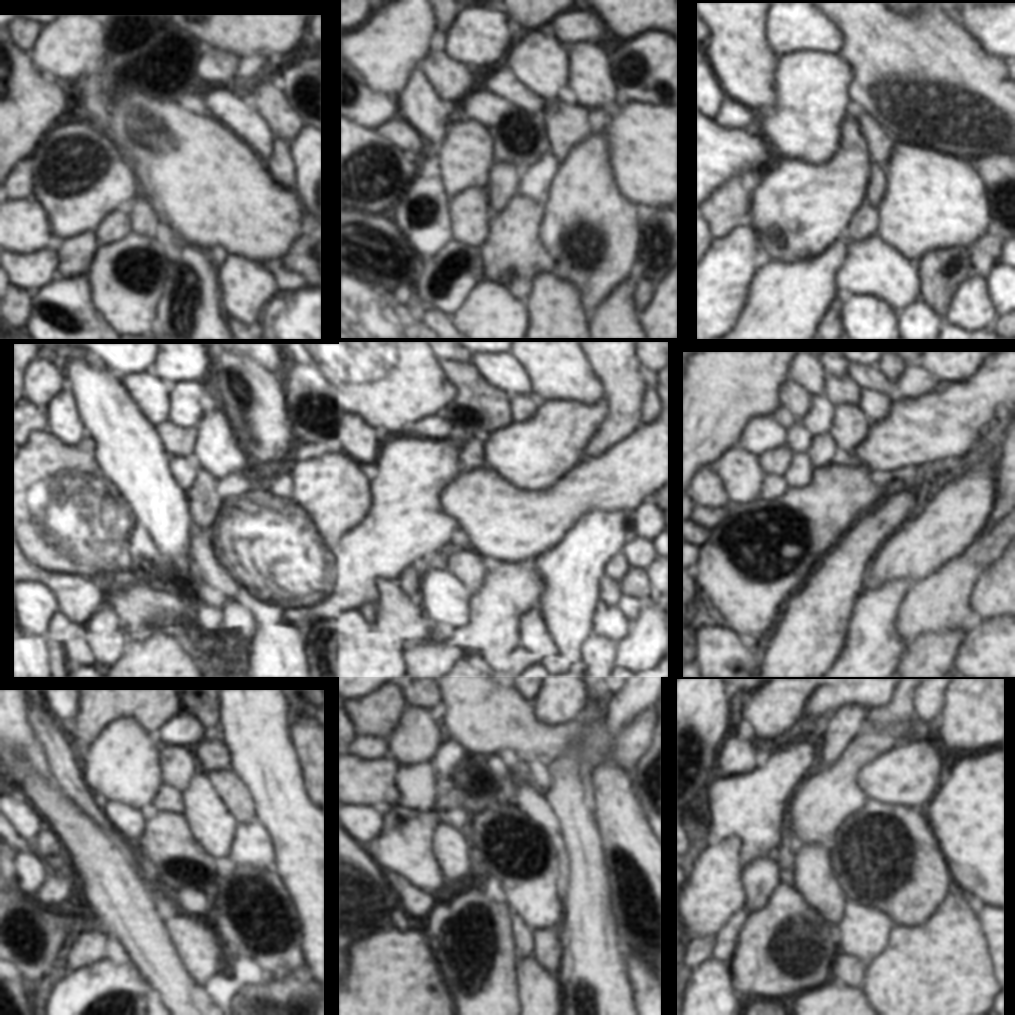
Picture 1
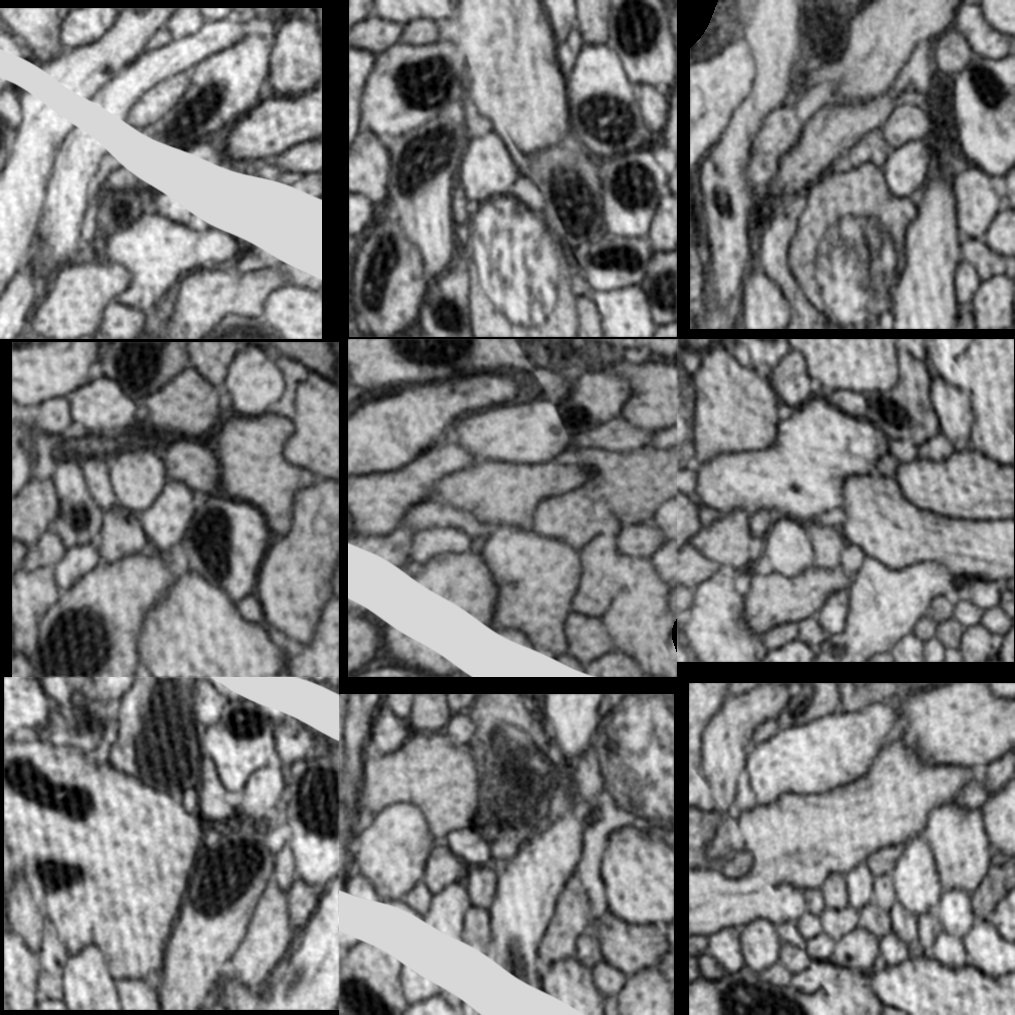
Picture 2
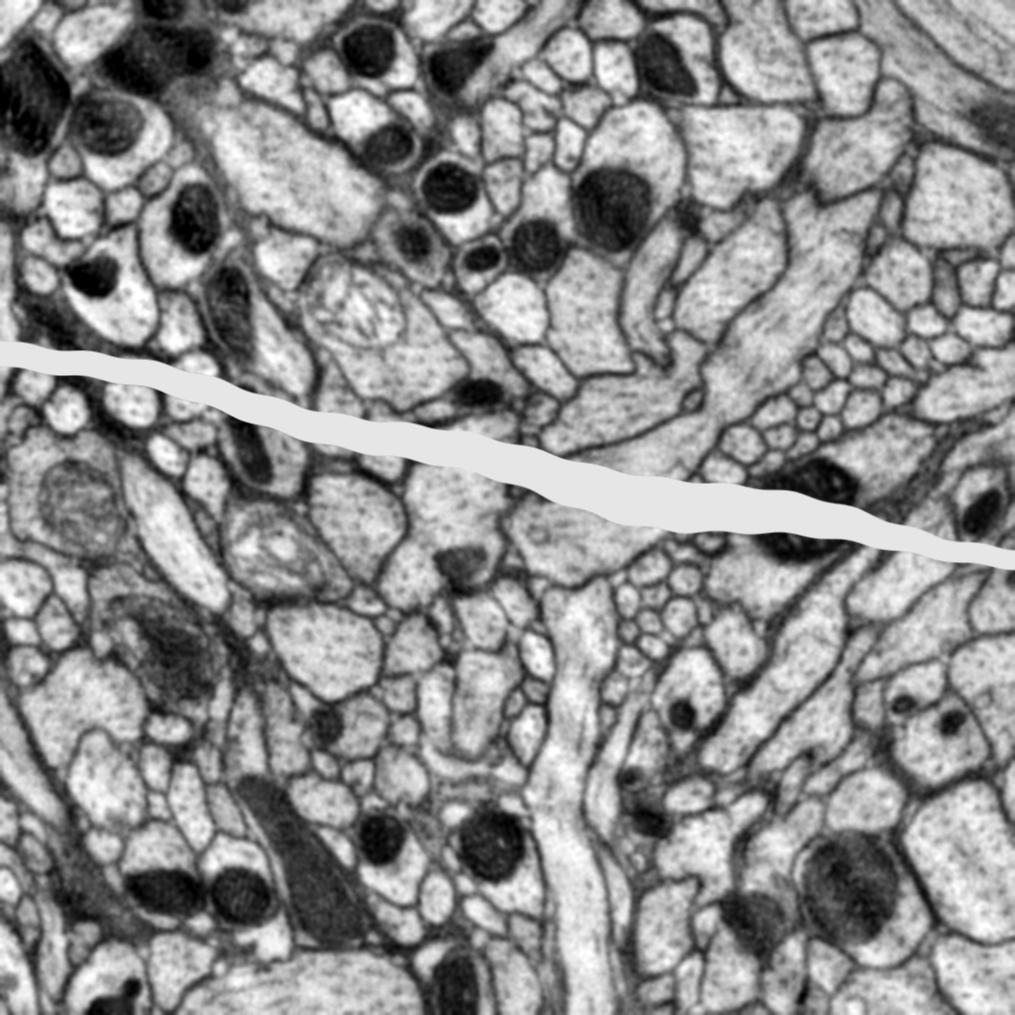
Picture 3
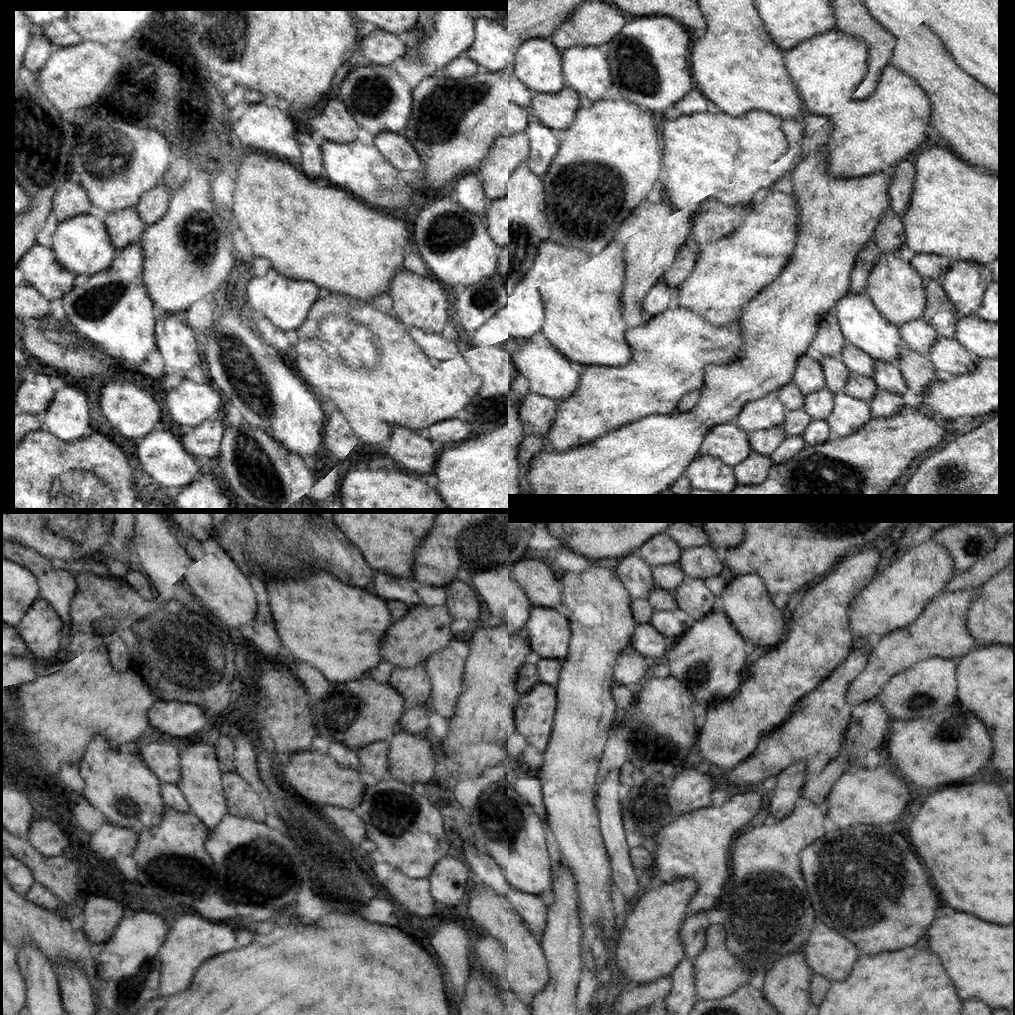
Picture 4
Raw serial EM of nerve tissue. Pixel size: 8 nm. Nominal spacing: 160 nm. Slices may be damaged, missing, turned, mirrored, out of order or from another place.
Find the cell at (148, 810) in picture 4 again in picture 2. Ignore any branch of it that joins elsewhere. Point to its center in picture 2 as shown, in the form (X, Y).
(394, 852)

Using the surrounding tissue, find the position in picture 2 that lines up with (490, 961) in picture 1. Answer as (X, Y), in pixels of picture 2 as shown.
(244, 892)

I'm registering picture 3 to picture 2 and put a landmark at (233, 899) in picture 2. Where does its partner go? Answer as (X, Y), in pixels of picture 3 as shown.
(479, 996)

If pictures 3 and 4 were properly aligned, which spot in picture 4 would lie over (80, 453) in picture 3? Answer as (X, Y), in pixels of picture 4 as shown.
(84, 465)

